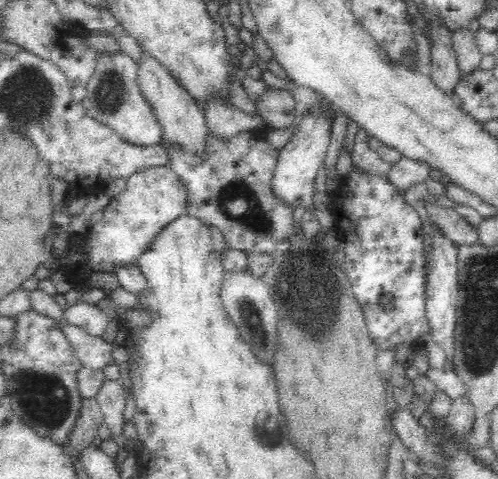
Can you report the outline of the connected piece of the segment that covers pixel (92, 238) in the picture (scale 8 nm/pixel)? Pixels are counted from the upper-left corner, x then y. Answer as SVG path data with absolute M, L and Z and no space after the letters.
M167 164L133 172L126 180L124 190L110 198L103 208L102 218L94 224L90 223L84 233L74 232L66 250L53 264L78 289L84 290L96 272L118 273L138 265L139 259L152 251L164 228L187 214L186 185Z

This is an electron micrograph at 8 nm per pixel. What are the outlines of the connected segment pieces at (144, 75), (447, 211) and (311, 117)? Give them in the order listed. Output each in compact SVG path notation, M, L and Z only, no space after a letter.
M140 47L141 51L135 58L136 82L148 104L154 109L161 131L166 139L176 144L184 144L190 149L201 151L205 132L208 130L205 123L205 114L201 102L184 87L170 69L150 53L150 49Z
M427 204L425 206L428 214L432 219L436 219L436 223L442 227L442 231L449 236L451 240L457 242L463 249L468 246L481 246L482 233L480 233L479 225L468 222L463 216L454 212L452 208L436 206L435 204Z
M310 110L310 114L298 122L298 127L300 127L300 134L279 149L271 178L271 200L275 200L277 204L292 211L302 208L314 214L318 210L316 200L314 200L314 192L316 192L314 179L319 166L324 162L332 127L326 121L326 117L319 114L317 110Z

